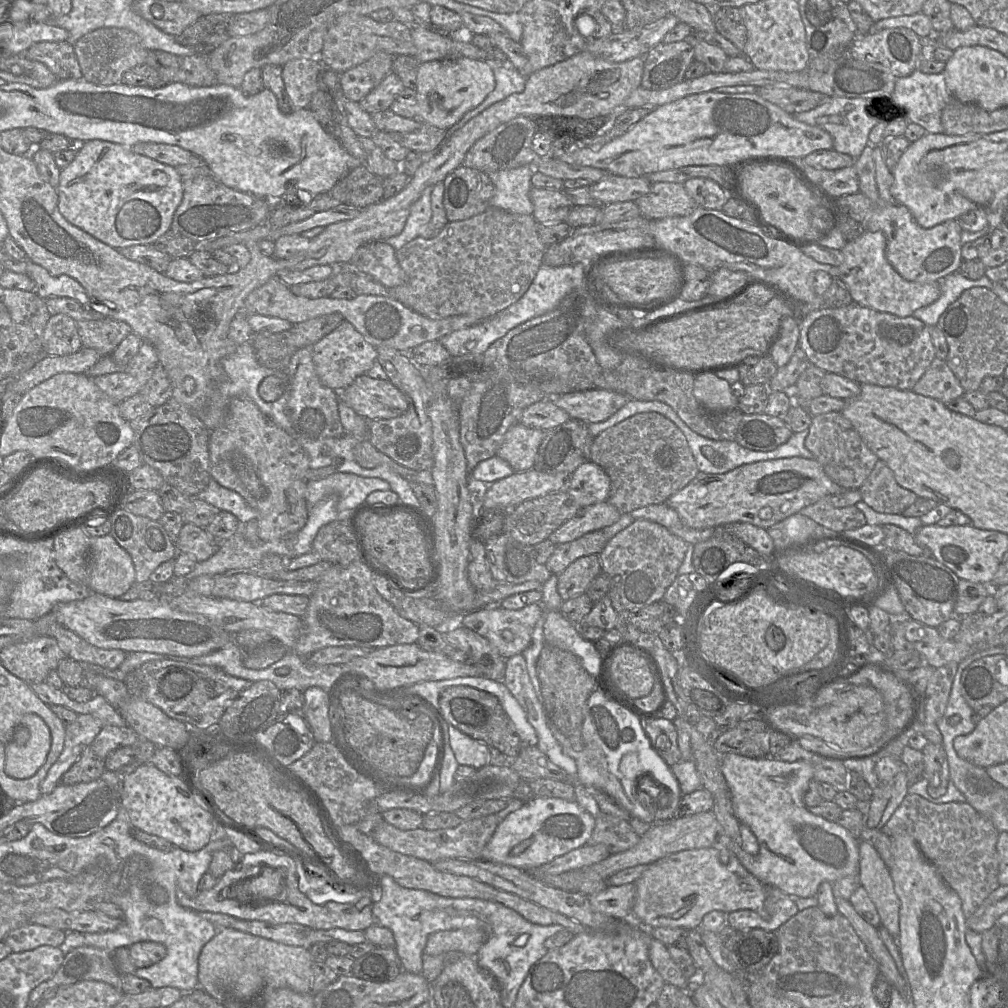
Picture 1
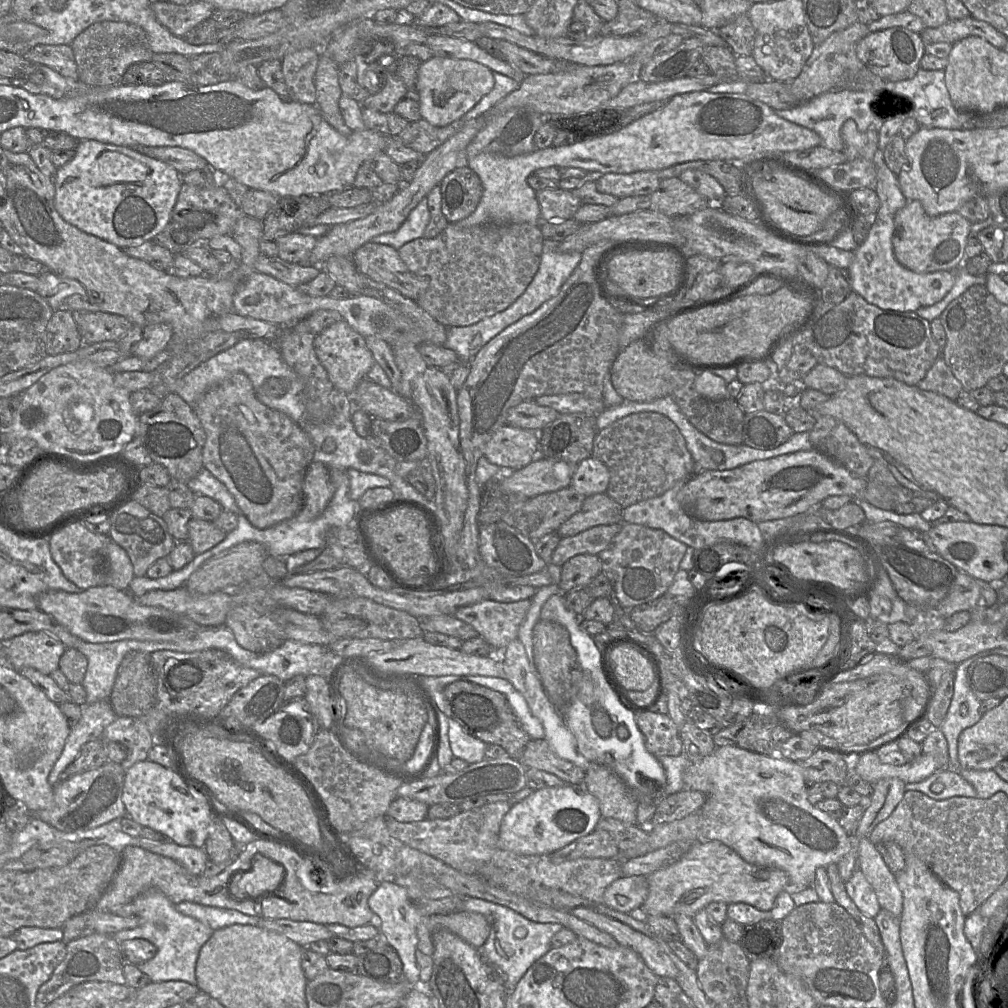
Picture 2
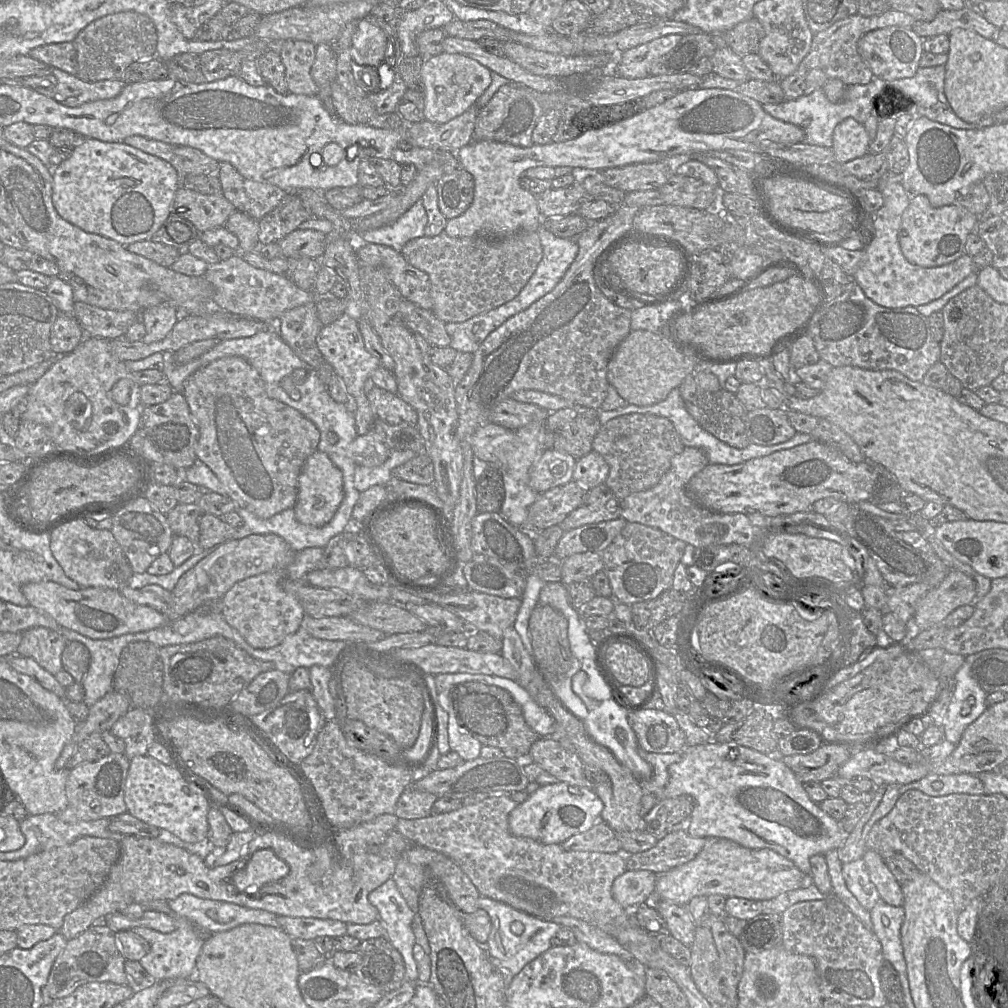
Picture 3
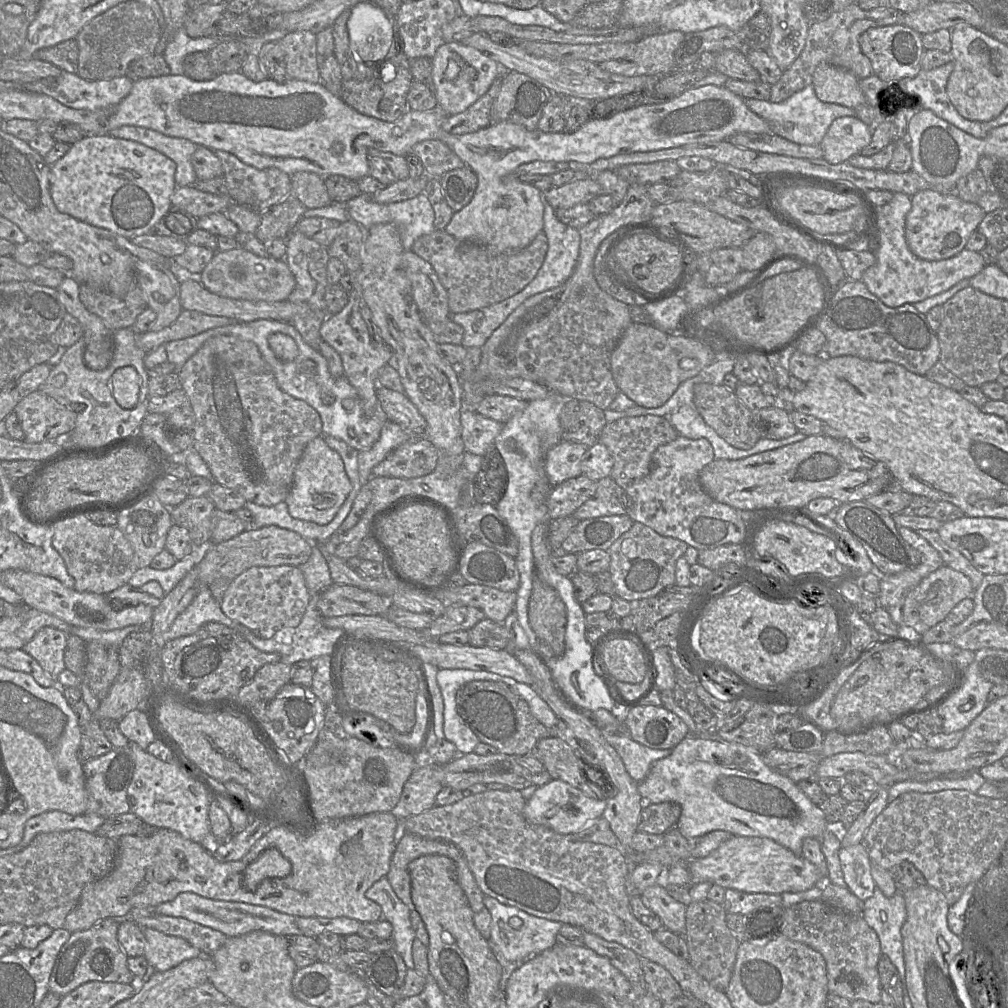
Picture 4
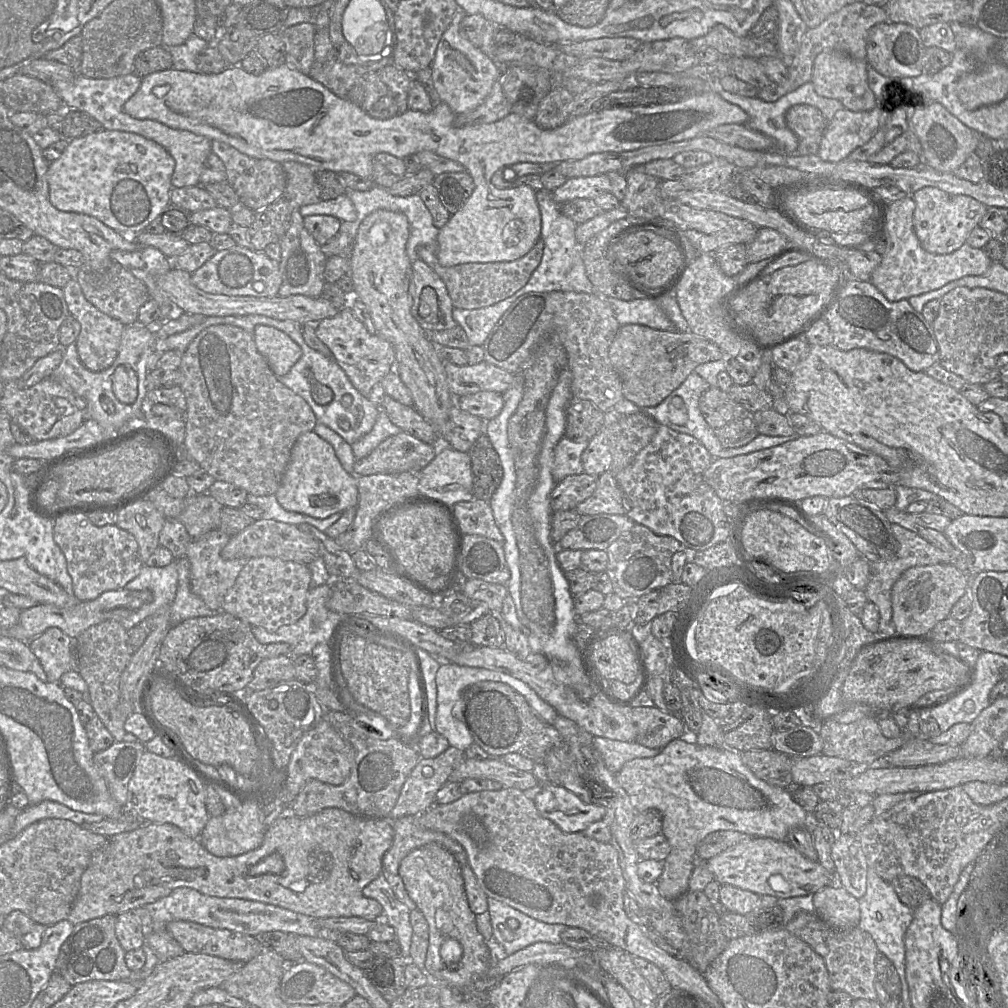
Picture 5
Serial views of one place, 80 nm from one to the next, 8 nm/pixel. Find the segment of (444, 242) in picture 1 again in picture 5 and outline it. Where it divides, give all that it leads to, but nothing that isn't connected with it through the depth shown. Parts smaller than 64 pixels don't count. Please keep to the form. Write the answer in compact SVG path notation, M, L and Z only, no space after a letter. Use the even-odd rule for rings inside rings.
M539 238L523 257L507 262L465 263L451 267L441 266L437 259L437 243L426 244L418 249L419 259L432 267L445 283L454 307L478 309L496 304L516 293L529 281L541 262L544 241Z

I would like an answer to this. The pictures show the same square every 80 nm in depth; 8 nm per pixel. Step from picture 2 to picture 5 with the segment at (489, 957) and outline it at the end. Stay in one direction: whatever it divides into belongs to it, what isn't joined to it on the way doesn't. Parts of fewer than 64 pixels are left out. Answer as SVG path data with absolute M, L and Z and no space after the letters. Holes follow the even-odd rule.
M494 898L487 900L493 934L486 943L494 962L537 942L562 943L561 934L568 928L566 925L545 923ZM511 918L519 922L514 930L507 924Z

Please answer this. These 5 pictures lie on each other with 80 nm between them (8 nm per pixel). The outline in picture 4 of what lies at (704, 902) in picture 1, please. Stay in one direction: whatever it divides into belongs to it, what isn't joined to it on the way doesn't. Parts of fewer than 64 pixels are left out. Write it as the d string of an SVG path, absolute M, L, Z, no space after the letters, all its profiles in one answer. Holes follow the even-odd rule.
M732 836L708 856L690 861L689 870L692 883L711 882L746 893L797 893L824 883L814 864L766 837Z

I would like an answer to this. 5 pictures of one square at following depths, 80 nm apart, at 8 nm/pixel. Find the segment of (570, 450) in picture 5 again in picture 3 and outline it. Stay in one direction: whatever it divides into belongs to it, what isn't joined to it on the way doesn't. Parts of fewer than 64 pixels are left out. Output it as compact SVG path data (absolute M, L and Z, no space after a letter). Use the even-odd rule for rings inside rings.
M553 448L544 450L530 473L529 485L538 493L573 480L577 459Z

